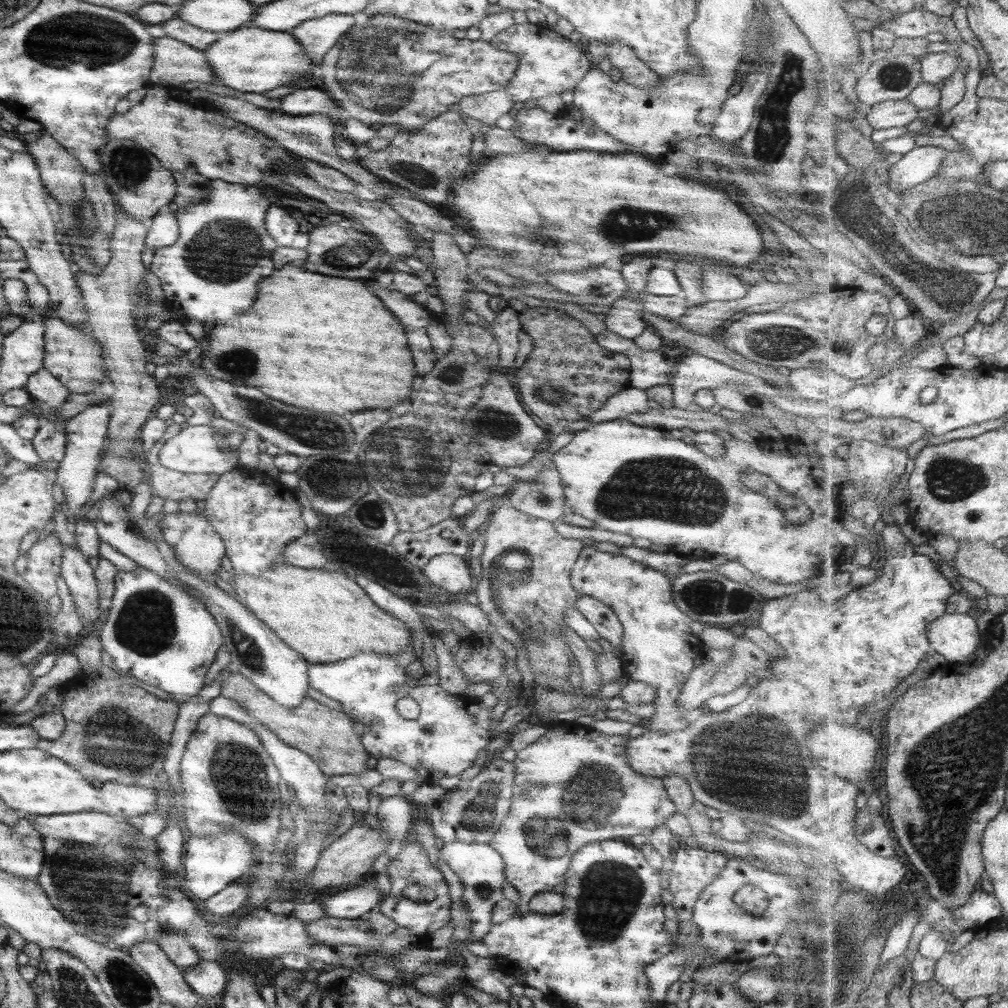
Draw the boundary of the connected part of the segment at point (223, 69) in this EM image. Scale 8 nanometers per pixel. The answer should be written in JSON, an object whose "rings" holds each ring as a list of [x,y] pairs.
{"rings":[[[253,25],[229,31],[227,36],[206,46],[202,53],[216,78],[215,83],[239,92],[261,94],[277,86],[290,86],[318,67],[289,32],[263,30]]]}

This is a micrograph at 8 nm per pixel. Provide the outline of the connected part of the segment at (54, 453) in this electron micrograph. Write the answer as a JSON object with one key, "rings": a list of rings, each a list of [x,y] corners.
{"rings":[[[40,419],[37,432],[30,440],[33,450],[43,462],[59,462],[64,453],[64,425]]]}

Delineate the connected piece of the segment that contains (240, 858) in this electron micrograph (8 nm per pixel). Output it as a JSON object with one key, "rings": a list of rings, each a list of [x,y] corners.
{"rings":[[[231,829],[203,838],[187,837],[183,844],[181,872],[185,878],[181,884],[181,892],[193,900],[206,900],[251,870],[251,866],[254,866],[251,846],[241,838],[241,834],[231,832]]]}

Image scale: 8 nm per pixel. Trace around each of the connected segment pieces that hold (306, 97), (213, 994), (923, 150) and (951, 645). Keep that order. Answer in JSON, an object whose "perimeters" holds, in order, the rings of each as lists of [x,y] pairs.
{"perimeters":[[[[313,86],[294,88],[293,92],[280,99],[279,112],[289,116],[307,116],[307,114],[327,114],[336,130],[336,141],[339,143],[338,130],[343,124],[341,110],[333,104],[333,99]]],[[[200,961],[195,967],[182,971],[184,981],[205,1000],[222,996],[228,973],[217,962]]],[[[916,146],[893,164],[889,181],[882,188],[902,190],[927,182],[938,174],[950,150],[939,146]]],[[[947,613],[928,626],[934,651],[947,661],[964,662],[981,644],[977,620],[967,613]]]]}

